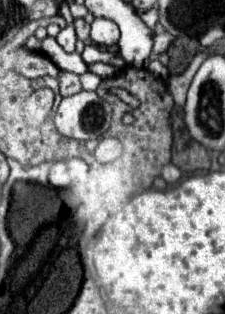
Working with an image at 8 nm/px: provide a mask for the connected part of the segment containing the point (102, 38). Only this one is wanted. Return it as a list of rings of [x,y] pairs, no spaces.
[[[96,18],[92,22],[92,32],[90,32],[90,38],[94,44],[102,44],[102,46],[112,46],[118,42],[120,38],[120,30],[118,26],[108,20],[108,18]]]

